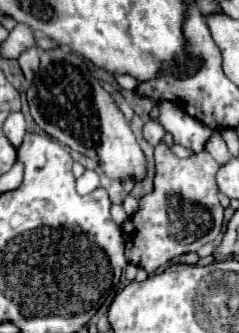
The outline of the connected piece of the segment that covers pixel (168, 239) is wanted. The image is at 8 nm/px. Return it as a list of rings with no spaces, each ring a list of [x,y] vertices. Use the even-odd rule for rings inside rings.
[[[167,144],[155,148],[153,192],[141,196],[137,212],[121,226],[129,264],[153,274],[173,258],[197,252],[201,246],[217,240],[223,228],[223,206],[219,204],[219,190],[215,184],[217,170],[219,164],[205,150],[181,160]]]

